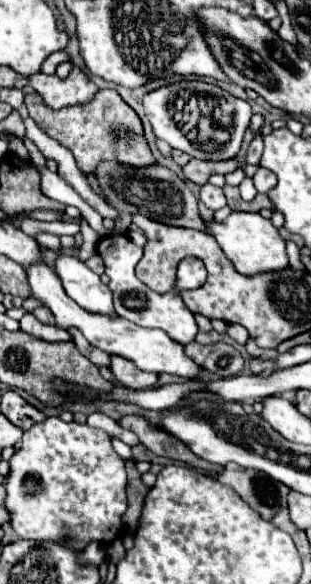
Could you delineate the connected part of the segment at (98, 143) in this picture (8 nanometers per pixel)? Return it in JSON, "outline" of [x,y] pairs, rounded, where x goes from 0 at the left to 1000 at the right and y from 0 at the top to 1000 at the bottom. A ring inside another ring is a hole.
{"outline":[[[328,152],[302,163],[302,170],[289,176],[270,180],[232,180],[232,183],[206,183],[206,187],[154,187],[135,176],[135,166],[116,159],[84,163],[84,183],[96,200],[116,207],[116,214],[161,231],[167,238],[180,238],[193,248],[206,248],[212,255],[232,259],[232,265],[244,269],[251,286],[270,296],[296,296],[309,289],[309,283],[334,272],[367,272],[379,279],[399,283],[431,283],[431,286],[457,286],[457,283],[495,283],[502,272],[482,262],[482,252],[463,238],[463,224],[457,224],[457,211],[444,204],[444,197],[431,193],[424,183],[412,183],[392,166],[367,156],[367,152]]]}

